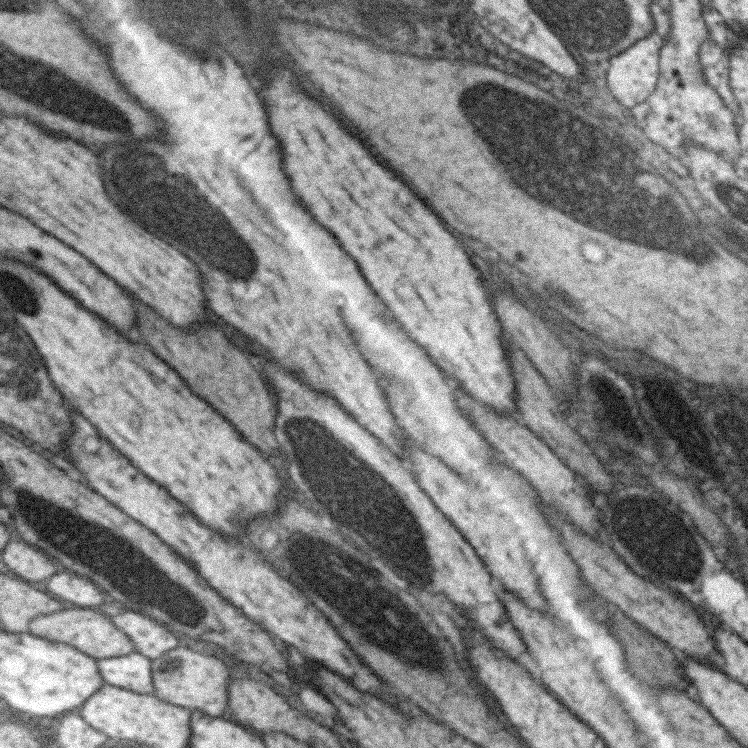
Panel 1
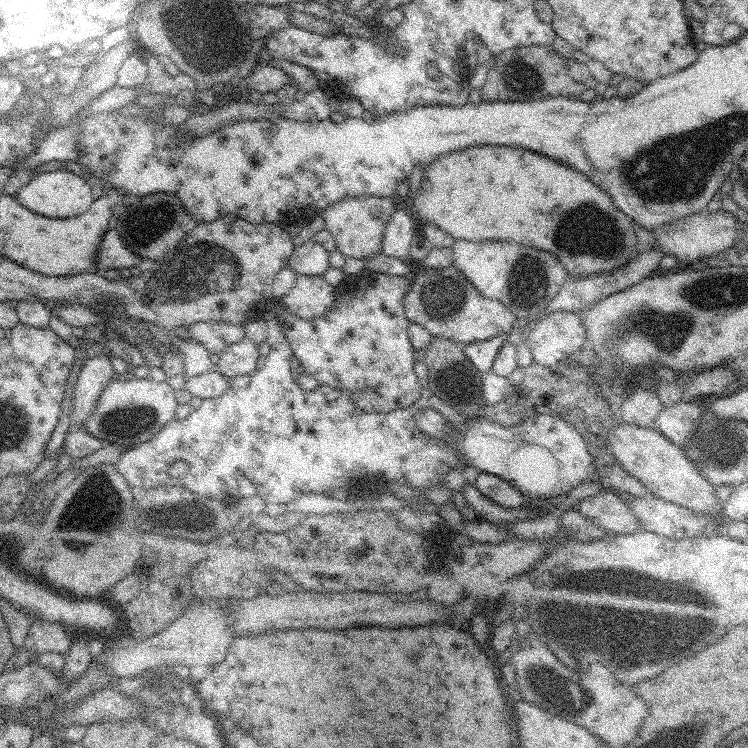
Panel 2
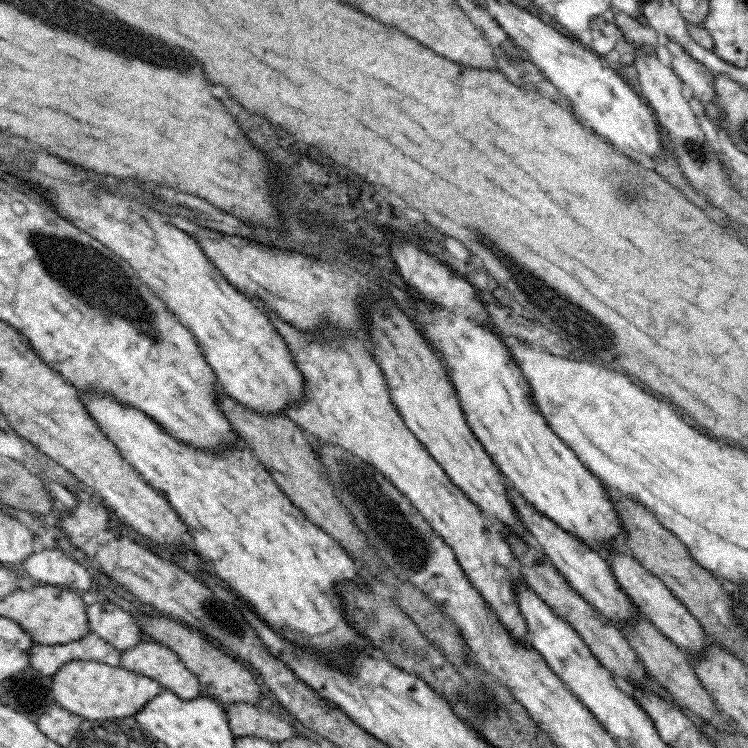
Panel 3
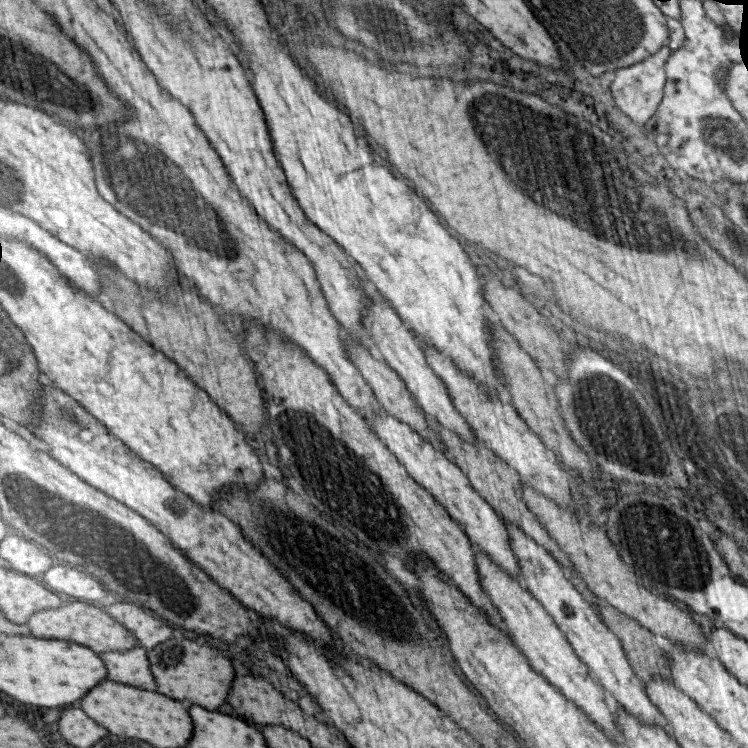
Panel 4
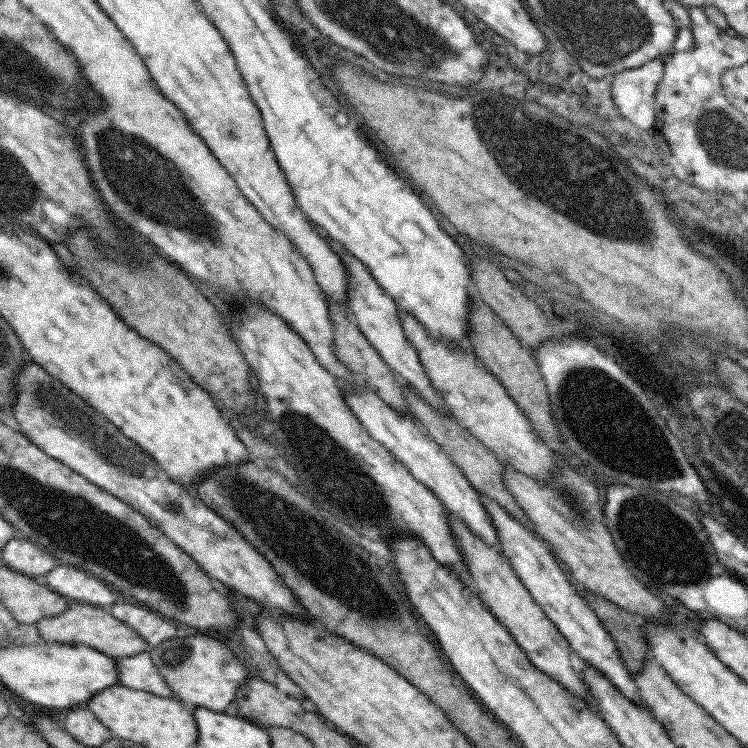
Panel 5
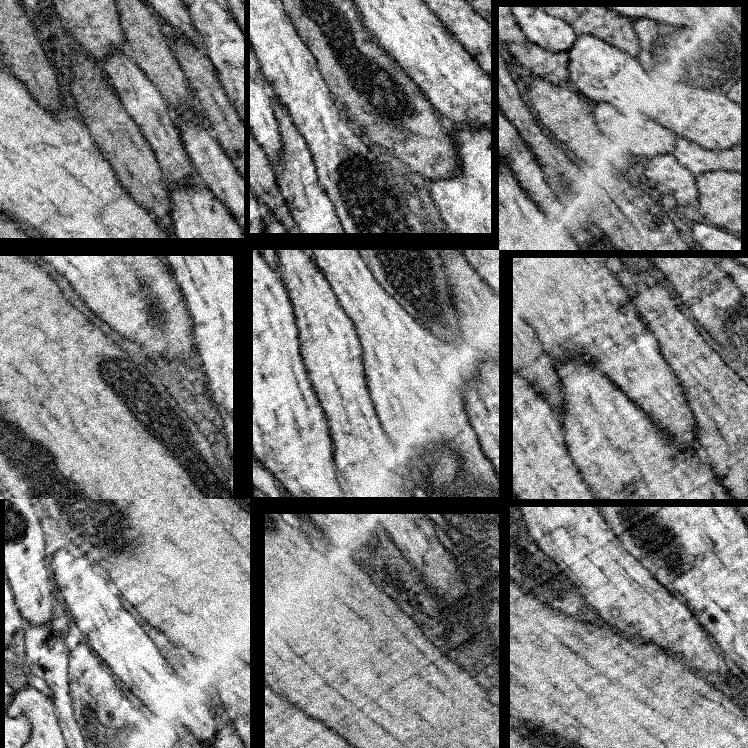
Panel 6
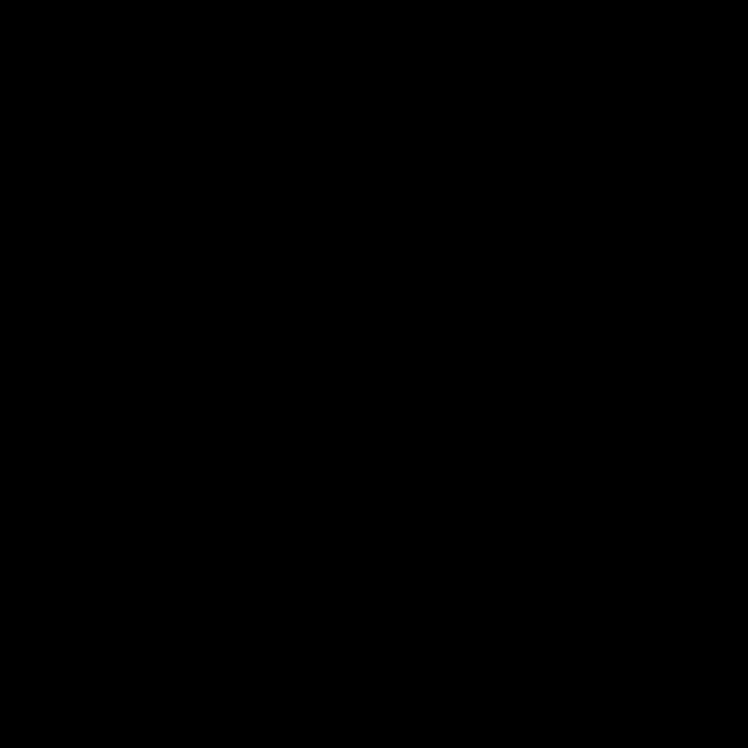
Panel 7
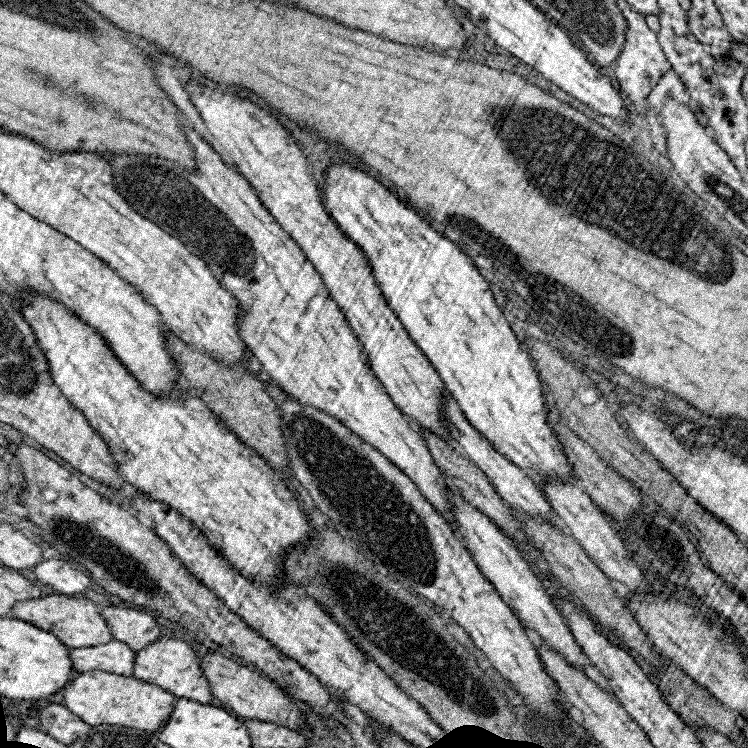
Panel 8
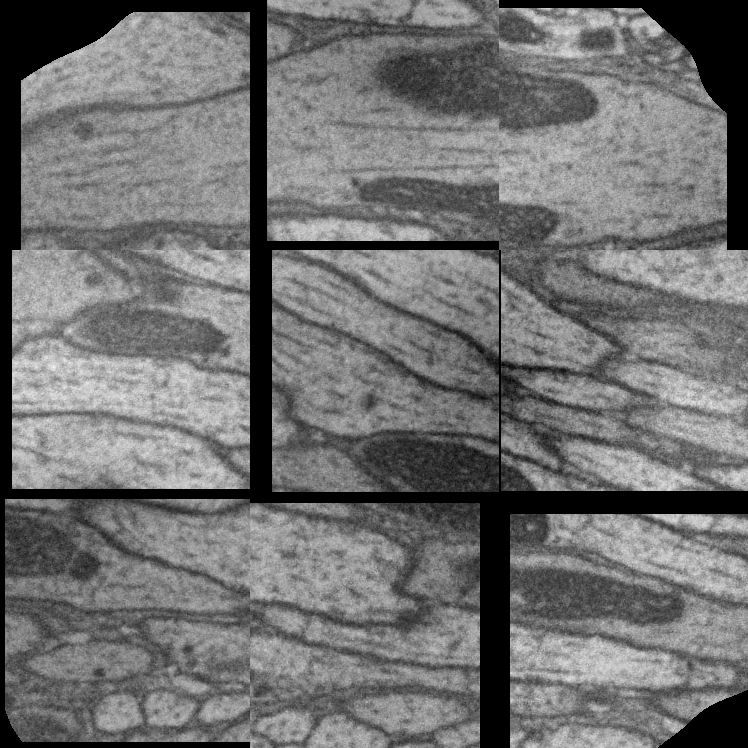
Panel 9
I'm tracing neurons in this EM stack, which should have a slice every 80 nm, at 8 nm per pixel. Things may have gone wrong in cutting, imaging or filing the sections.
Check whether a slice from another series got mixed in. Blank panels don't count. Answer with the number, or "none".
2

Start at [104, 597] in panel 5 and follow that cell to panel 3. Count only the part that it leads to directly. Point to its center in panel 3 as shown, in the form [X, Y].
[50, 566]

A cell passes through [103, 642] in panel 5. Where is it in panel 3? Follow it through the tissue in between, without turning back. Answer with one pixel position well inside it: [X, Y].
[52, 616]

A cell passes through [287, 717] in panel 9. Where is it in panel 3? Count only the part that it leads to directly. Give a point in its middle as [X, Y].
[104, 619]

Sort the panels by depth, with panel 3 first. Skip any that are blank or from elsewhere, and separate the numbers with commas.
3, 6, 9, 8, 1, 4, 5

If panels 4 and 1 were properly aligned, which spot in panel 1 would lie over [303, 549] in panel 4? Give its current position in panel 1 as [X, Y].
[310, 558]

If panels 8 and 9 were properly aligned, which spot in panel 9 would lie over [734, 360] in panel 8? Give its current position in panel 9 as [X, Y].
[646, 172]

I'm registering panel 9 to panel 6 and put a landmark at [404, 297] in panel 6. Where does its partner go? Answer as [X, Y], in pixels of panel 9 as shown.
[430, 446]

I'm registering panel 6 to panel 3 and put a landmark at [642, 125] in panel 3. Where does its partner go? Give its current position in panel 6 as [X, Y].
[60, 570]

